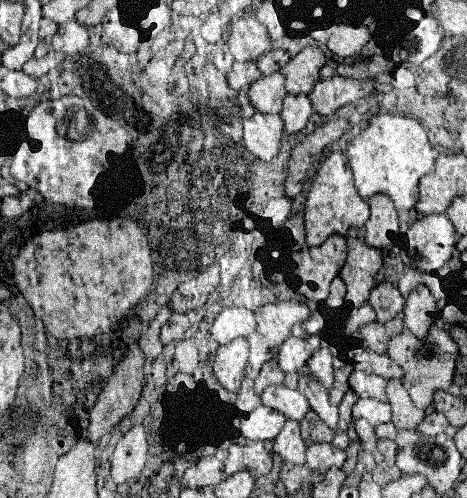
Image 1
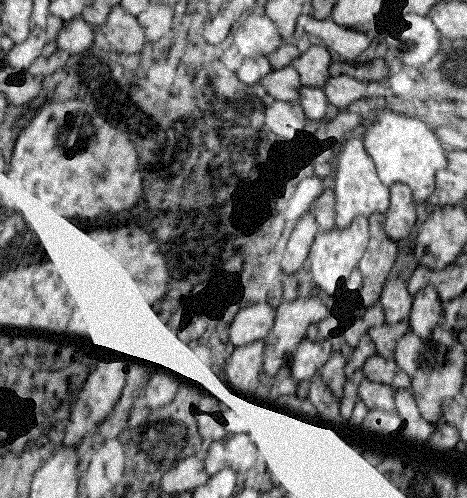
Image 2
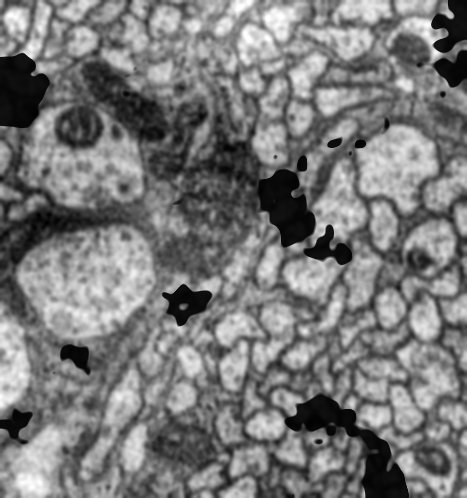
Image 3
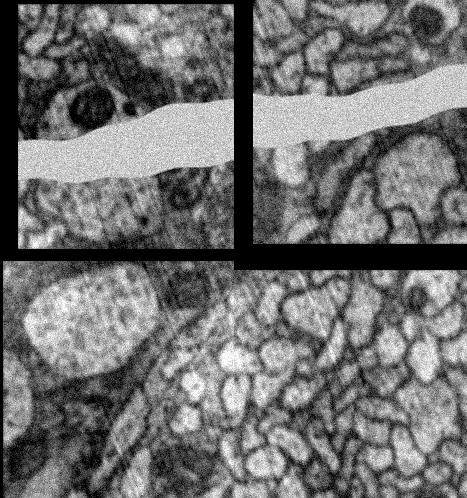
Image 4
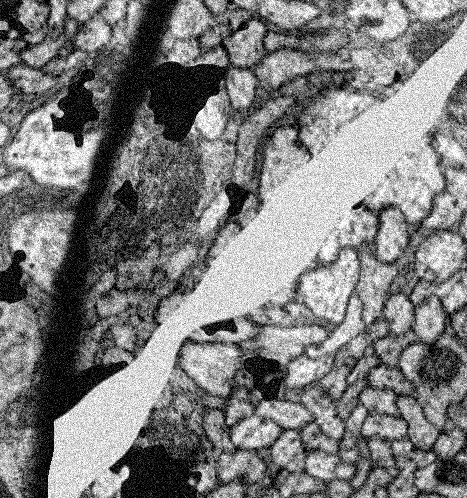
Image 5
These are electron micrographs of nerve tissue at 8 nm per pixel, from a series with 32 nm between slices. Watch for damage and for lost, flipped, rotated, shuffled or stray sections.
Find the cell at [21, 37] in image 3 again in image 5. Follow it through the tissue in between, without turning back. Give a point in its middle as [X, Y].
[32, 23]

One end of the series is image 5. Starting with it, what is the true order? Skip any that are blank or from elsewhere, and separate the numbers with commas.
5, 2, 1, 4, 3

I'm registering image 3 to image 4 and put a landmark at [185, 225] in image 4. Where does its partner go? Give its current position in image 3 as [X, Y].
[164, 192]

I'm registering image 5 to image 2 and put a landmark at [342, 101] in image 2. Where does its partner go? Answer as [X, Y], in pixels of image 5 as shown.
[276, 82]

